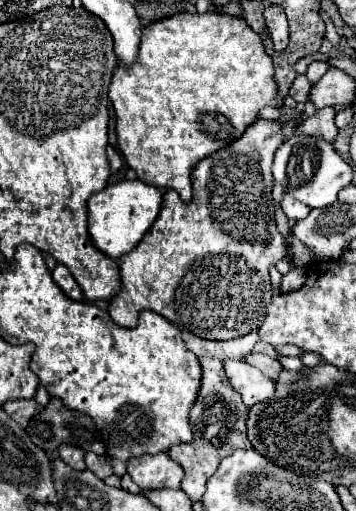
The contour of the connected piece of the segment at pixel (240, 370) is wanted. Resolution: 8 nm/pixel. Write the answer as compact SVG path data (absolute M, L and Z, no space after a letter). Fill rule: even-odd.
M227 360L223 362L225 374L231 386L241 394L243 402L251 408L257 402L267 402L275 394L275 382L269 380L261 370L253 368L241 360Z

